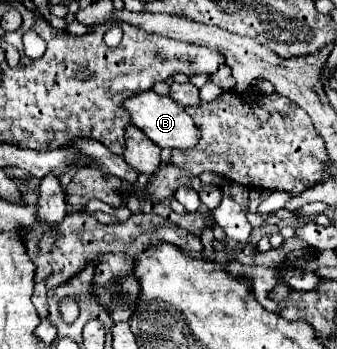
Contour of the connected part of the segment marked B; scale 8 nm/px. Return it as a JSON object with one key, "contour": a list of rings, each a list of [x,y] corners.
{"contour":[[[148,90],[148,92],[142,92],[142,94],[128,98],[124,102],[124,106],[132,116],[132,124],[138,126],[160,148],[188,150],[194,144],[198,144],[198,140],[200,140],[200,130],[194,124],[194,120],[190,118],[190,114],[180,104],[176,104],[170,96],[160,96],[160,94],[154,94]]]}

